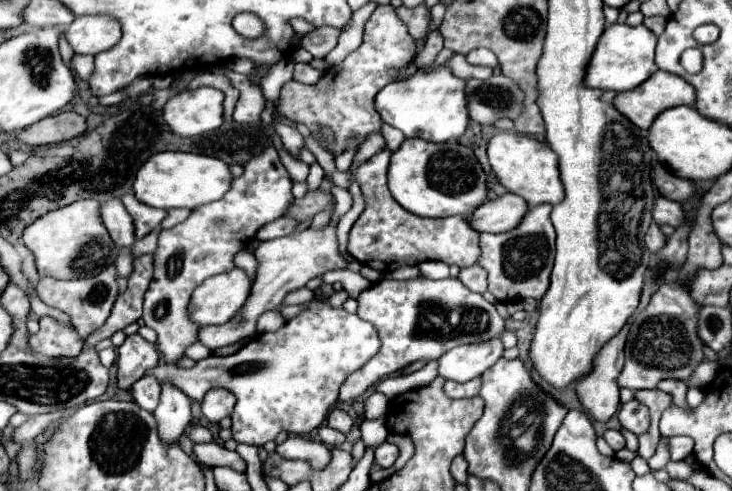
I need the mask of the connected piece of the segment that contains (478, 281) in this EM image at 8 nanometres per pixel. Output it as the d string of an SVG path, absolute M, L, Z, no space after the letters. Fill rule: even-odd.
M471 265L471 267L461 269L459 281L475 293L485 293L487 291L487 271L479 265Z

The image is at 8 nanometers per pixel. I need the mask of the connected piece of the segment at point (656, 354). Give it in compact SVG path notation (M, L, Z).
M665 285L651 295L649 305L635 315L625 343L625 367L619 387L655 389L661 379L689 381L693 369L703 361L703 343L697 335L699 307L681 285Z

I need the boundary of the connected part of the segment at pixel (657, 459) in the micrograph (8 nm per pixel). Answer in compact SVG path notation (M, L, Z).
M663 441L659 443L655 455L653 455L647 463L649 463L649 467L651 467L653 471L657 471L657 469L665 469L665 465L669 463L669 449L667 449L667 445L665 445Z

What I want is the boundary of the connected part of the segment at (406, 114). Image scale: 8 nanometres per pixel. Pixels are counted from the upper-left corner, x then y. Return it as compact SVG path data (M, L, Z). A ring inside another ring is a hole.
M441 65L431 71L417 69L409 79L389 83L375 97L377 111L385 123L399 129L405 137L421 137L431 143L445 143L459 139L469 125L465 79L451 73L449 67Z

